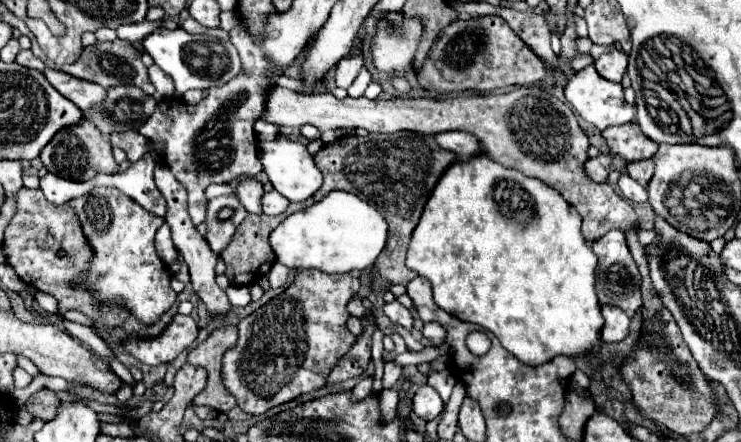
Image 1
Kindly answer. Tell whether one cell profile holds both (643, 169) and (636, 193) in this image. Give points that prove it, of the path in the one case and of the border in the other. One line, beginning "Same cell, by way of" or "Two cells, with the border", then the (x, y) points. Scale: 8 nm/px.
Two cells, with the border (625, 171), (634, 180), (636, 180), (636, 182), (638, 182), (640, 186), (646, 187)

